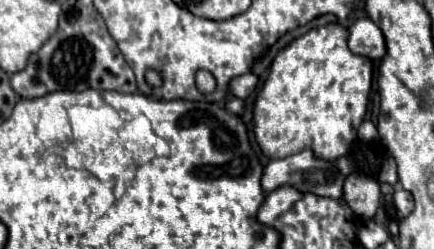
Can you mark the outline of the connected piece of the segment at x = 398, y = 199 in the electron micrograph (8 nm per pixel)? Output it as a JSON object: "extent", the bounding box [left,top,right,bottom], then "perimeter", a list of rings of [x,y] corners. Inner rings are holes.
{"extent":[394,188,414,218],"perimeter":[[[398,188],[398,190],[394,192],[394,206],[396,206],[396,210],[398,210],[398,216],[400,216],[400,218],[406,218],[406,216],[412,212],[412,206],[414,206],[412,196],[410,196],[406,190]]]}

